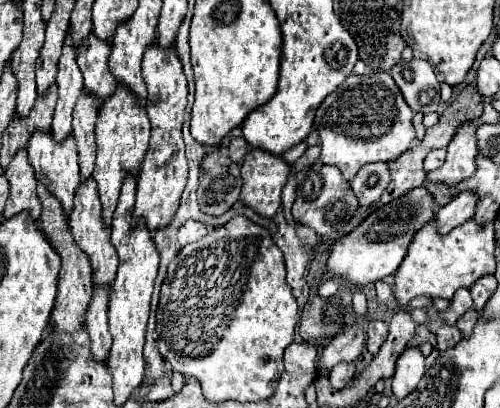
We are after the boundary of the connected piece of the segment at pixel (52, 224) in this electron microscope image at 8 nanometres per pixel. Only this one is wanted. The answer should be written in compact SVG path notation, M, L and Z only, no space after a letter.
M38 181L38 197L42 201L40 227L46 233L46 237L52 241L54 249L58 251L58 255L62 259L62 269L60 269L60 277L58 277L58 295L56 295L56 305L52 309L50 321L58 329L78 329L78 325L84 323L84 305L88 305L88 289L92 289L90 259L78 247L78 243L72 235L72 229L68 225L68 217L64 215L62 203L40 181Z

